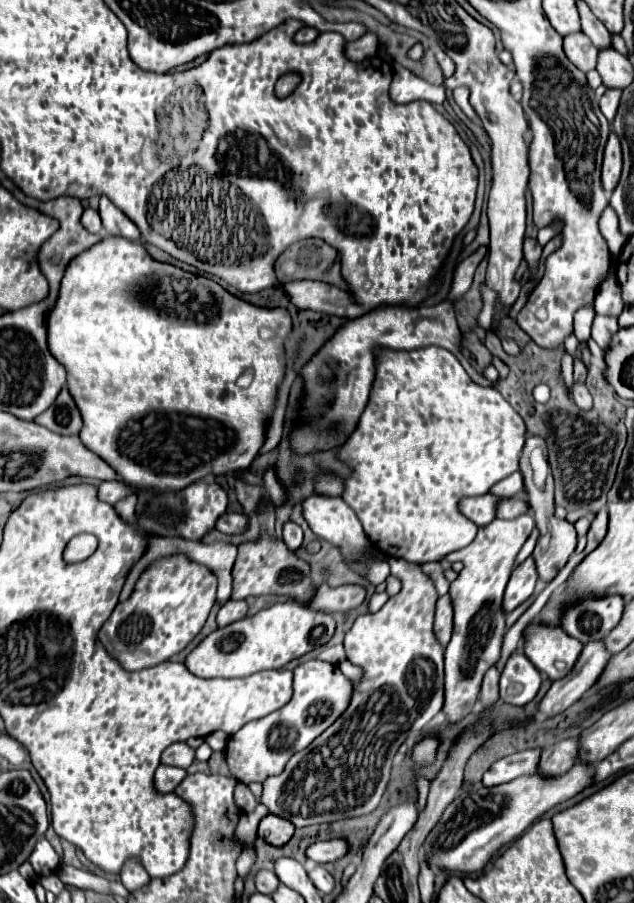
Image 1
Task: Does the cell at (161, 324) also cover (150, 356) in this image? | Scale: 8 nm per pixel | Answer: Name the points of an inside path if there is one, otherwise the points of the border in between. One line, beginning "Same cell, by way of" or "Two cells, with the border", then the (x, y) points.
Same cell, by way of (154, 357)

